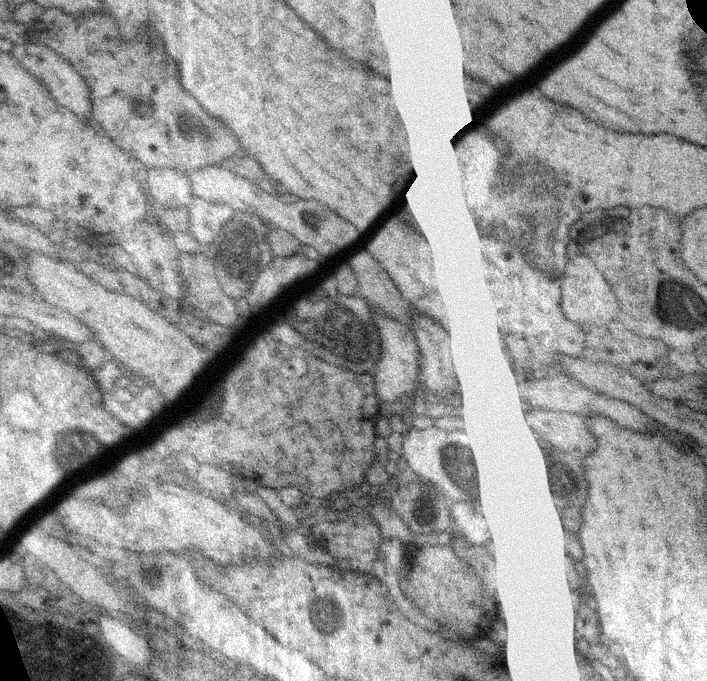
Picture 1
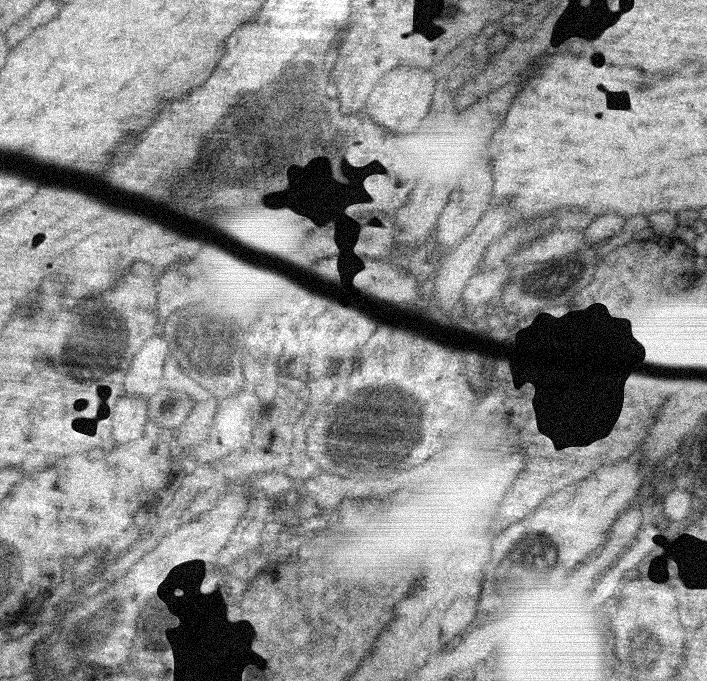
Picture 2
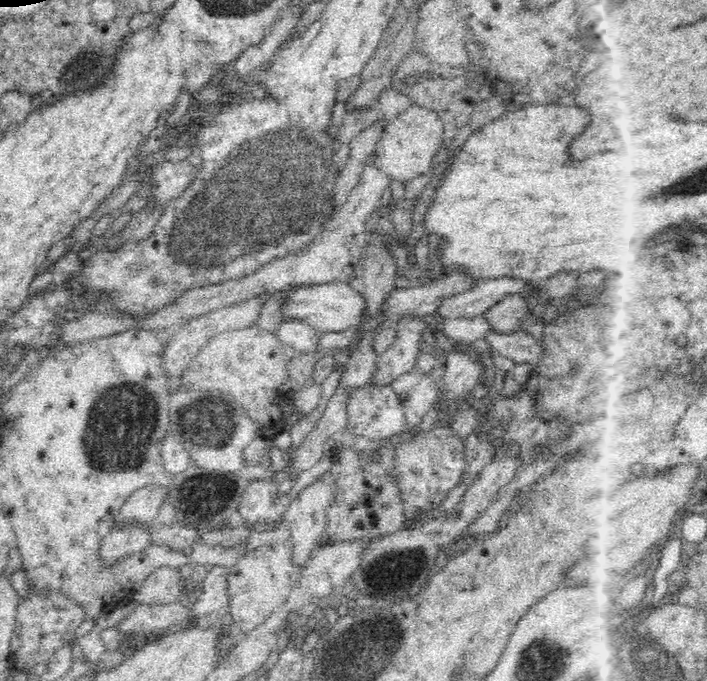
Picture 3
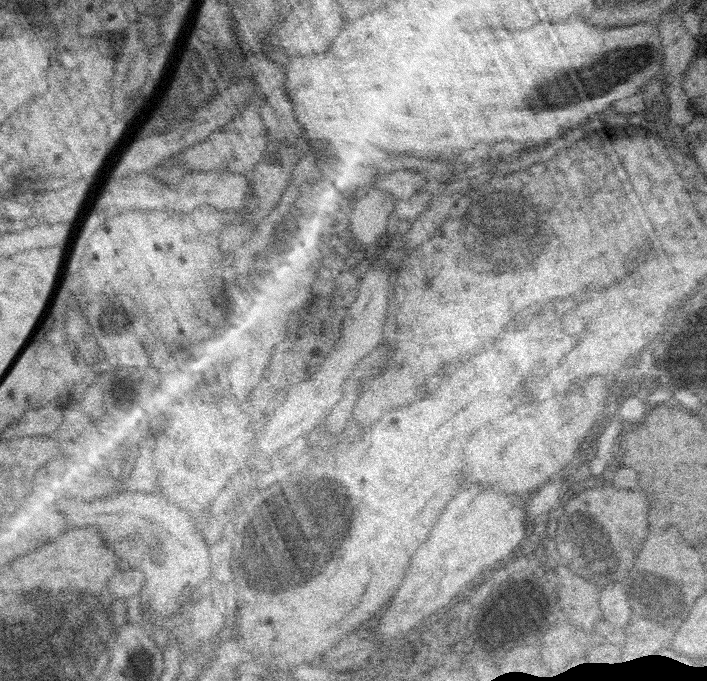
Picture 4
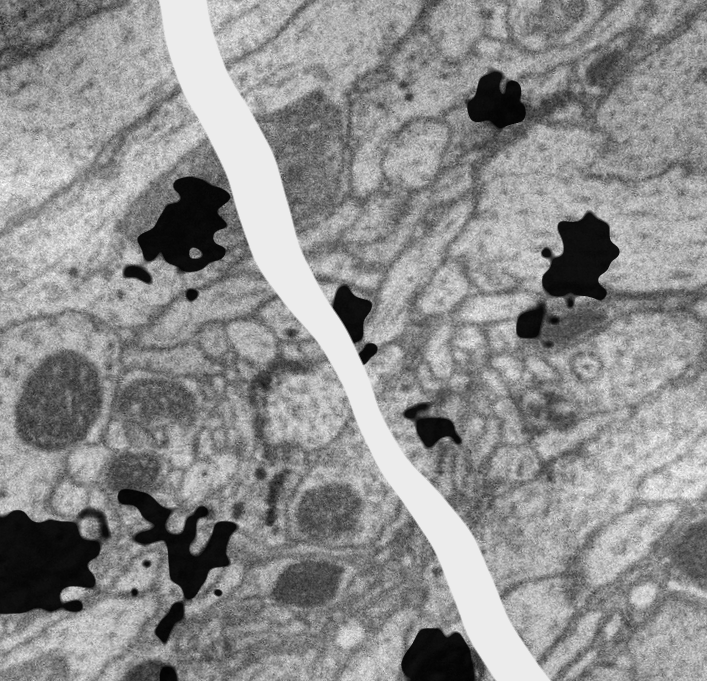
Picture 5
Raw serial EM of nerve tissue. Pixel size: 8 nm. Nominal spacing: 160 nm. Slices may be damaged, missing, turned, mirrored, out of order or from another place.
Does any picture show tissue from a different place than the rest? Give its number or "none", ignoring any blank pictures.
none

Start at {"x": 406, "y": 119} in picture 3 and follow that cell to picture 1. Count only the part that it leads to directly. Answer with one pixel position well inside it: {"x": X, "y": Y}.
{"x": 587, "y": 297}

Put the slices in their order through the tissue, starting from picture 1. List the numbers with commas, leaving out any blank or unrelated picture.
1, 2, 5, 3, 4

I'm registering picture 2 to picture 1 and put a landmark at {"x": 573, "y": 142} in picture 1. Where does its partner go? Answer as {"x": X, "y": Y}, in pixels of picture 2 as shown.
{"x": 257, "y": 71}

